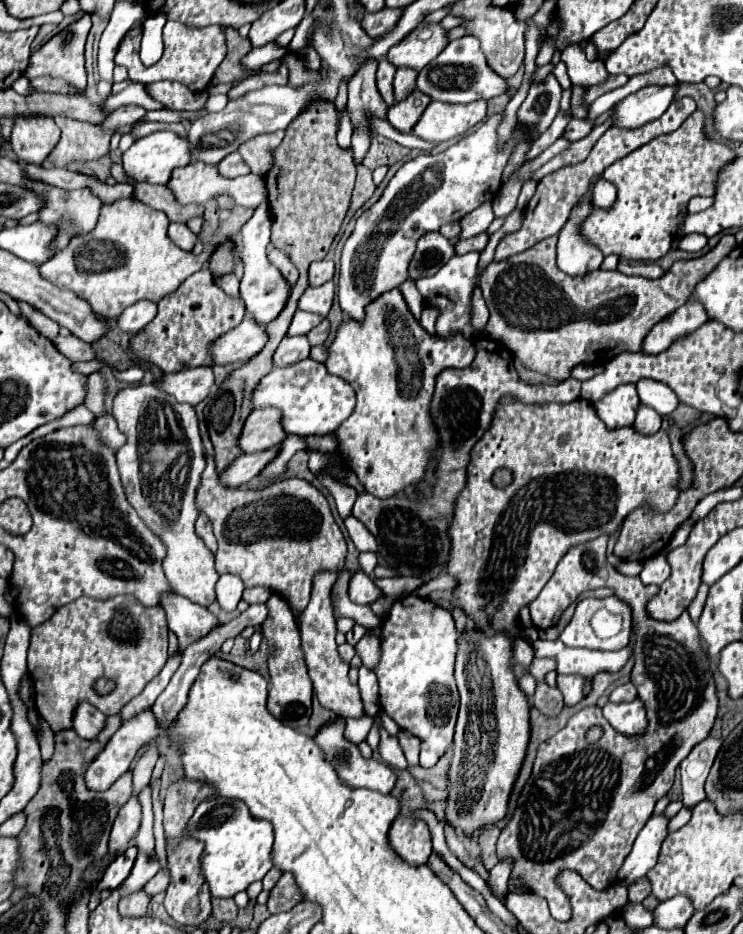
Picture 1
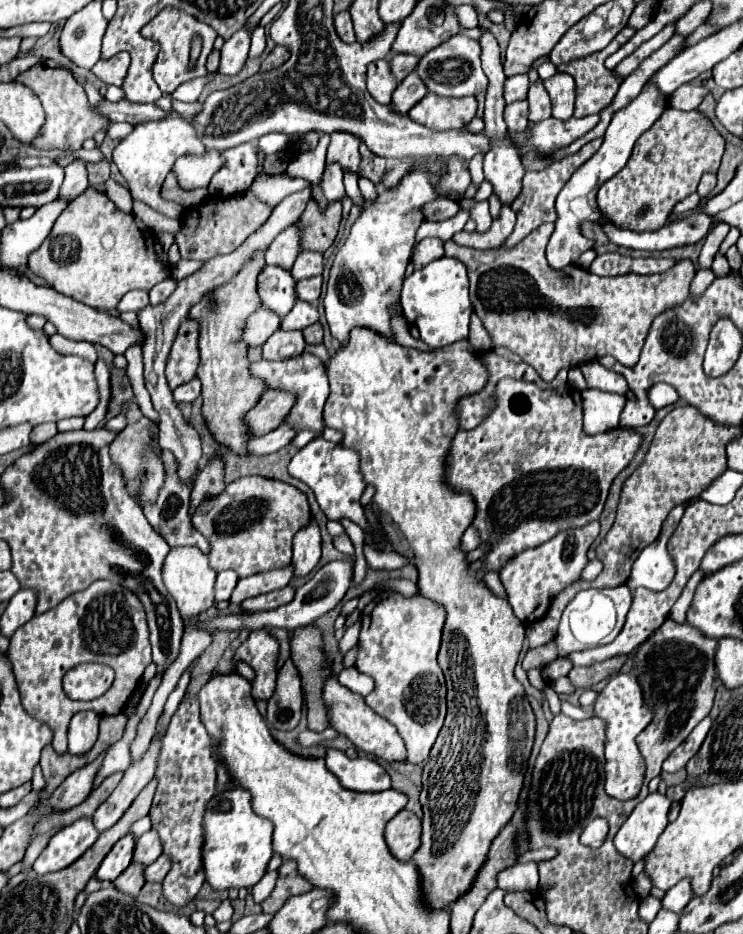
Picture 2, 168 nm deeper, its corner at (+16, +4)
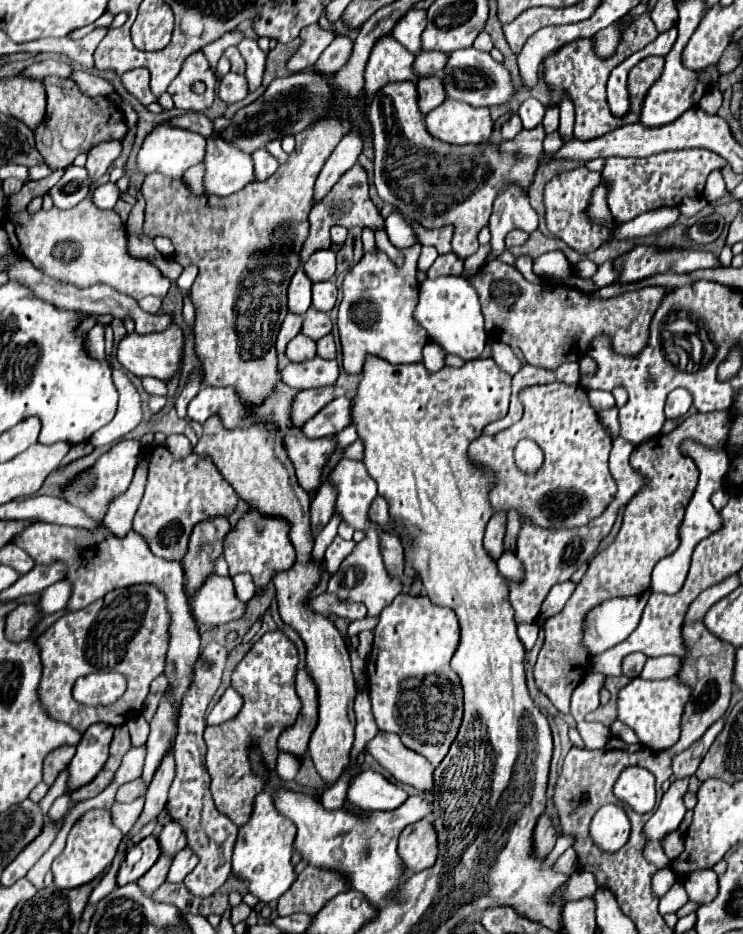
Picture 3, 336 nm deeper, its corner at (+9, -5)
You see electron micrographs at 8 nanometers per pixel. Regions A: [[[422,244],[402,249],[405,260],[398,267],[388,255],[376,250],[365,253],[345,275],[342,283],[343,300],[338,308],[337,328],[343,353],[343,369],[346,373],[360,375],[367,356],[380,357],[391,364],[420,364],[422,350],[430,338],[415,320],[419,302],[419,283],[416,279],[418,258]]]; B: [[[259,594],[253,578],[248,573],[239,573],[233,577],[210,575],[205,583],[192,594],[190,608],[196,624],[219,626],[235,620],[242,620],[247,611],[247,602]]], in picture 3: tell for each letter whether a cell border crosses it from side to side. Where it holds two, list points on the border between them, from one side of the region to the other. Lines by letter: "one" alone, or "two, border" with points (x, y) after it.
A: one
B: two, border (232, 577), (234, 593), (246, 603)

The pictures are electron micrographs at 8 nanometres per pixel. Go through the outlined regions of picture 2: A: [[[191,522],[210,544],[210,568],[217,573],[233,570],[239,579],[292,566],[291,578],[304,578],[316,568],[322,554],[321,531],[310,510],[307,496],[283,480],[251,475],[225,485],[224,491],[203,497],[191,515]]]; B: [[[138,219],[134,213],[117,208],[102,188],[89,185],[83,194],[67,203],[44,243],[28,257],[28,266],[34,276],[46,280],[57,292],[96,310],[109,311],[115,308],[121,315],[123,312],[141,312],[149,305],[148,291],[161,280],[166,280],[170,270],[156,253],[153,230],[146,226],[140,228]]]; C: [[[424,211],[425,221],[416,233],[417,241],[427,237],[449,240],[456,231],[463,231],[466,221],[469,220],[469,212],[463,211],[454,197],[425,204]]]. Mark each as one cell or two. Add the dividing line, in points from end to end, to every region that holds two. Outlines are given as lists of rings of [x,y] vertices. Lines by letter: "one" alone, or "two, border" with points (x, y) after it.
A: two, border (312, 519), (295, 534), (292, 541), (291, 565)
B: two, border (147, 291), (137, 288), (130, 289), (117, 302), (115, 308)
C: two, border (460, 210), (446, 219), (425, 220)

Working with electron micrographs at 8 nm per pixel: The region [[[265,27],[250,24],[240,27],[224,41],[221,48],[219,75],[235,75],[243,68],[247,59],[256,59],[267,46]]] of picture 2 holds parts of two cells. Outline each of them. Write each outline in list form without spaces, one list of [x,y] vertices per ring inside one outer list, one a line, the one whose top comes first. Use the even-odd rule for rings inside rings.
[[[250,24],[240,27],[224,41],[221,48],[221,59],[219,64],[219,75],[238,74],[247,62],[250,49],[250,38],[253,28]]]
[[[256,24],[253,27],[252,31],[252,38],[250,38],[250,49],[247,59],[256,59],[261,54],[263,54],[265,47],[267,46],[267,36],[266,31],[264,30],[265,27],[259,26]]]

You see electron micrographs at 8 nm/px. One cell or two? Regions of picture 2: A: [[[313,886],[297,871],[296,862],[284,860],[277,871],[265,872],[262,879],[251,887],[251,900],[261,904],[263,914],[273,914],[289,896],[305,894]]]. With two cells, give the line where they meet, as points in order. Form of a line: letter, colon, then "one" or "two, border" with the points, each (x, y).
A: two, border (277, 871), (271, 892), (261, 903)

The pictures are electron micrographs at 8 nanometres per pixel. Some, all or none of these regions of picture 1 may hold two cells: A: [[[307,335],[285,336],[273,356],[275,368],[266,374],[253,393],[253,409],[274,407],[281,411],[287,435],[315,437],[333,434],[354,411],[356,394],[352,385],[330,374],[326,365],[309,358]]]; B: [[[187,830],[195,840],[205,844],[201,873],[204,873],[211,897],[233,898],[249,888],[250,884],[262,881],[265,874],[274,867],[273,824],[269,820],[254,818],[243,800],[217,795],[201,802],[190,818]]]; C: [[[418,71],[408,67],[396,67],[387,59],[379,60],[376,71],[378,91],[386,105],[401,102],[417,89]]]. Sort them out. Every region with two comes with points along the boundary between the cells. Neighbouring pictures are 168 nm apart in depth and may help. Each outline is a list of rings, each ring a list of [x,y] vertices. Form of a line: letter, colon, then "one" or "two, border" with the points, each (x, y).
A: two, border (308, 357), (300, 359), (291, 365), (275, 367)
B: one
C: two, border (397, 67), (392, 81), (395, 101)

